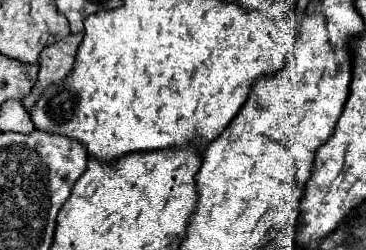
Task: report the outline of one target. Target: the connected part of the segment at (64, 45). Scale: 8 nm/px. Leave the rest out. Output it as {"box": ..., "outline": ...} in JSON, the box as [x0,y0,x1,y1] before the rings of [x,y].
{"box":[22,34,84,110],"outline":[[[68,34],[66,38],[54,42],[54,46],[48,46],[46,50],[42,50],[40,56],[40,72],[38,72],[38,82],[34,86],[34,90],[30,92],[30,96],[26,96],[22,100],[22,104],[26,106],[26,110],[30,110],[30,106],[38,100],[38,96],[42,94],[42,90],[58,80],[62,80],[74,66],[74,56],[76,56],[76,48],[82,42],[84,34]]]}

